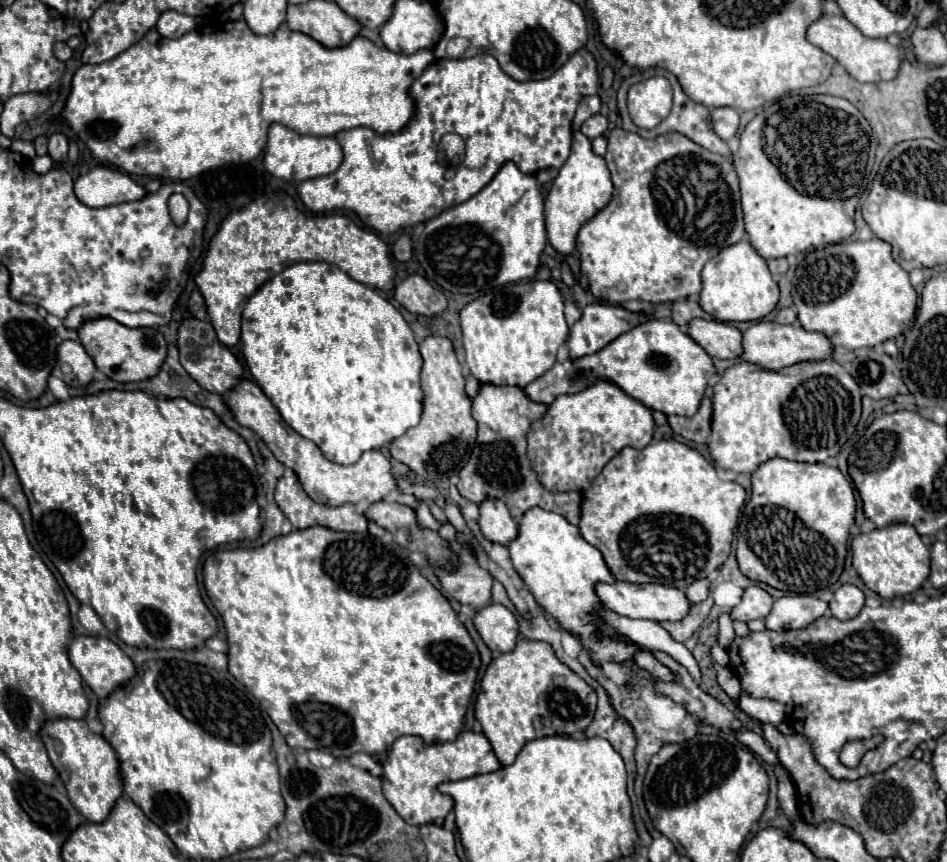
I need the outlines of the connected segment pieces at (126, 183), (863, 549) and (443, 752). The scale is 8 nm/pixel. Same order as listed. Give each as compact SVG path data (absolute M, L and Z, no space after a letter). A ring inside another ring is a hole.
M99 164L75 180L75 196L91 208L103 208L139 200L145 196L145 188L133 182L129 174Z
M893 524L881 530L859 534L851 540L853 568L865 582L865 586L877 592L881 598L905 596L917 590L929 576L929 548L921 536L909 524Z
M463 730L455 740L439 744L425 744L419 736L401 736L391 744L387 760L383 762L383 794L407 824L421 826L429 822L439 822L453 808L453 798L443 796L437 790L437 784L495 772L497 768L501 768L501 764L489 740L481 732Z

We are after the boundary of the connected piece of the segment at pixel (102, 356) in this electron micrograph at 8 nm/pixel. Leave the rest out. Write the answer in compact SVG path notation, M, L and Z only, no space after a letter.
M93 318L85 320L77 328L77 334L95 366L117 382L135 382L153 376L167 356L167 342L157 328L127 328L113 318Z

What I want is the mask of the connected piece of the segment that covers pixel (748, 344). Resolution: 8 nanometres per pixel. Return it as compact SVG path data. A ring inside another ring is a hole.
M755 322L743 332L741 360L757 364L765 370L781 370L803 360L823 360L831 356L831 342L821 332L807 332L801 326L785 326L777 322Z

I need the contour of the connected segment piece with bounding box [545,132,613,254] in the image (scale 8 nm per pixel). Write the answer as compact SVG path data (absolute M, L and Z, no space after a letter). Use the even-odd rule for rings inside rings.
M575 132L571 154L563 164L563 168L559 170L559 176L553 180L553 186L545 198L545 230L551 246L559 254L571 254L575 250L575 236L579 228L589 218L593 218L601 208L607 206L611 194L613 194L613 184L605 160L593 152L591 140L587 136Z

